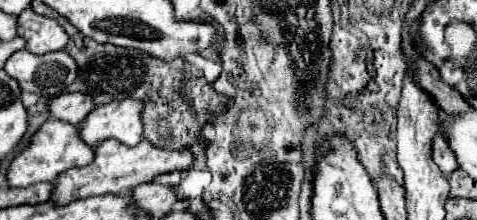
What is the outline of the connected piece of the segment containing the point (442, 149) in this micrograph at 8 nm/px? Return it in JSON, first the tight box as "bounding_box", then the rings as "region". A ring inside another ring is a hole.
{"bounding_box":[432,134,458,176],"region":[[[438,134],[434,140],[432,140],[432,158],[436,160],[436,164],[440,166],[440,170],[448,176],[452,174],[456,168],[458,168],[458,160],[456,160],[456,154],[452,152],[452,148],[448,146],[448,140]]]}

